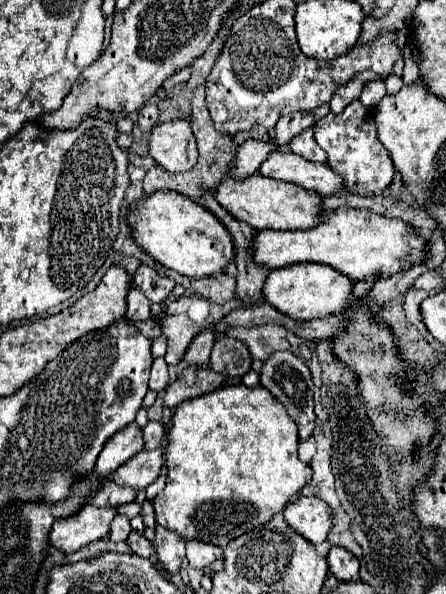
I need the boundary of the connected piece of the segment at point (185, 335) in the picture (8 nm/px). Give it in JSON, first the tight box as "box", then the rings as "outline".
{"box":[159,296,243,364],"outline":[[[181,296],[169,304],[165,316],[159,320],[163,326],[163,334],[169,338],[165,362],[179,364],[191,344],[191,340],[205,328],[209,328],[215,320],[219,322],[231,310],[241,308],[243,304],[237,300],[225,304],[207,302],[201,296]]]}

